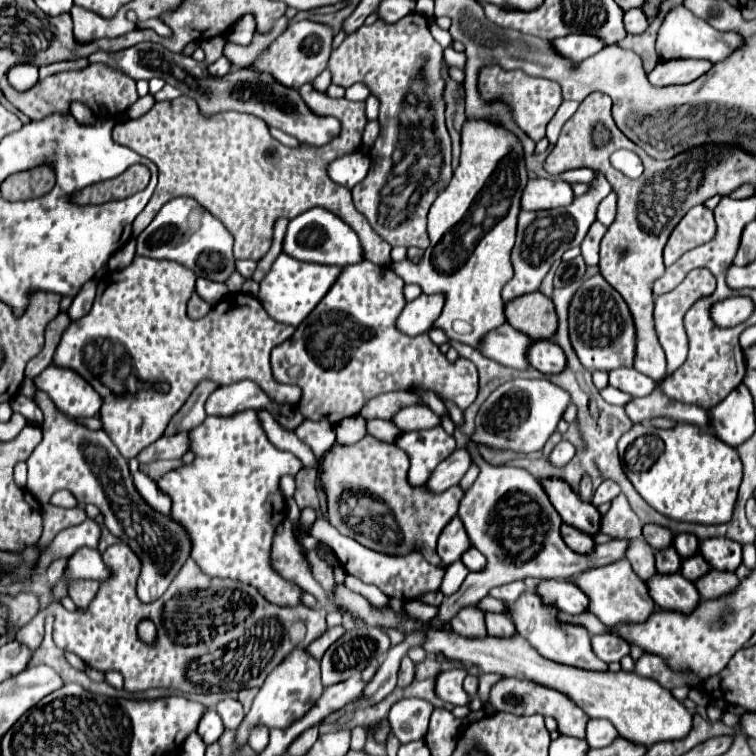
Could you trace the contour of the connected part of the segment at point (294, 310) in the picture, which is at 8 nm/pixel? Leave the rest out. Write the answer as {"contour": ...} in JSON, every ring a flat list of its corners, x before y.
{"contour":[[281,253,265,279,261,281,259,289,259,301,265,307,265,311,279,323,297,327,325,297,325,293,331,289,333,281,337,281,341,273,341,267,329,267,329,265,317,265,317,263,303,263,293,257,287,257]]}

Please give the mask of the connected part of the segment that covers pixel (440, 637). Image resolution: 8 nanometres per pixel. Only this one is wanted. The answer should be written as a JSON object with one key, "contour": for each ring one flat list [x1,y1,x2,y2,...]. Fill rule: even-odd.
{"contour":[[427,629,423,649,431,655,443,655,451,661,461,661,463,665,475,665,481,673,497,673,503,677,517,677,517,679,529,679,537,681,545,687,557,689,571,697,589,717,603,717,609,719,621,737,635,745,655,745,659,741,675,741,689,735,689,729,693,727,693,713,687,711,669,689,663,689,657,681,645,679,637,673,595,673,585,671,561,663,553,663,545,657,541,657,519,633,507,639,499,637,477,637,467,639,457,635,455,631,441,629]]}

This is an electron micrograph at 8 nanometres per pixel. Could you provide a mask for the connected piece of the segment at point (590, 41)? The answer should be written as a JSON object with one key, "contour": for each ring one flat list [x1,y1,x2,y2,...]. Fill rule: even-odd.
{"contour":[[567,35,567,37,555,39,553,45,563,57,571,61,583,61,593,53,597,53,601,47,605,47,603,41,593,35]]}

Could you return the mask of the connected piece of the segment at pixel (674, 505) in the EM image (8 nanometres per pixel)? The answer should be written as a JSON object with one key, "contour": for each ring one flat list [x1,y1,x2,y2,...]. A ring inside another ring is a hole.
{"contour":[[637,423,619,439,617,447,623,471,627,479,633,483,635,491,665,517,675,521,717,525,727,523,733,515,733,505,743,477,741,459,735,449,713,437,711,431,701,431,701,427,689,423,679,423,673,429,657,429,649,423]]}

